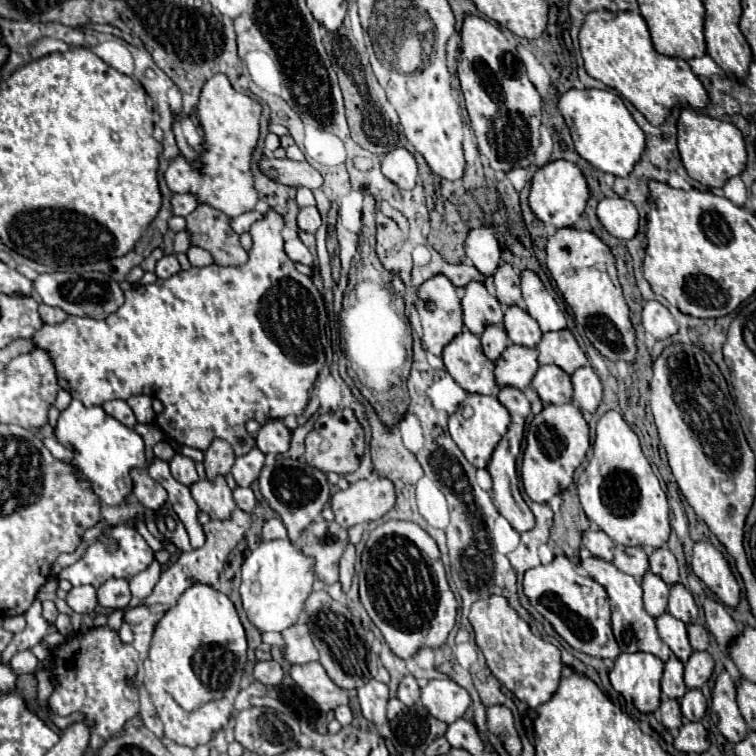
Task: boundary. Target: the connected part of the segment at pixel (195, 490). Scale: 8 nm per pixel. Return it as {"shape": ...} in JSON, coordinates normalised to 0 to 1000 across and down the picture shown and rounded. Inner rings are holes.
{"shape":[[[287,630],[284,635],[261,635],[261,640],[253,643],[253,653],[263,672],[279,685],[303,685],[311,675],[308,651],[300,643],[298,630]]]}

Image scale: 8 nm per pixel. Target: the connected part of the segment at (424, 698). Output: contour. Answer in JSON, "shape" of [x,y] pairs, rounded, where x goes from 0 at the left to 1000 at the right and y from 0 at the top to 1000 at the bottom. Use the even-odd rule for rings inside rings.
{"shape":[[[597,897],[586,899],[567,899],[557,910],[557,929],[560,934],[583,955],[602,955],[607,952],[623,931],[623,923],[615,910],[610,910]]]}

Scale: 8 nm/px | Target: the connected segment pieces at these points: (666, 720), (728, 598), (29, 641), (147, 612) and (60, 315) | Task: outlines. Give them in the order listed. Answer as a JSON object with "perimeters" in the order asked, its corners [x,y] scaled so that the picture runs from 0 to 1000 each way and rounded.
{"perimeters":[[[[880,921],[874,923],[874,955],[885,966],[896,966],[903,958],[903,947],[896,926],[880,926]]],[[[935,714],[919,717],[914,751],[919,762],[925,762],[938,780],[959,799],[975,802],[978,799],[978,772],[967,757],[962,738]]],[[[46,794],[41,799],[41,804],[30,812],[33,820],[36,820],[36,828],[30,836],[20,839],[15,852],[7,857],[4,868],[1,868],[1,878],[12,878],[12,873],[17,870],[20,862],[28,862],[28,860],[38,860],[41,854],[46,854],[49,849],[54,849],[60,841],[75,836],[73,825],[62,823],[57,815],[54,815],[54,796]]],[[[192,799],[176,804],[176,807],[171,807],[171,810],[165,812],[165,820],[171,820],[171,823],[176,825],[176,836],[179,836],[179,839],[184,839],[184,836],[200,839],[202,831],[205,831],[205,825],[208,825],[213,817],[216,817],[216,810],[205,810],[205,812],[202,812],[200,802],[192,802]]],[[[52,402],[52,418],[60,429],[78,429],[89,421],[89,415],[81,410],[81,407],[70,407],[70,405],[62,405],[62,402]]]]}

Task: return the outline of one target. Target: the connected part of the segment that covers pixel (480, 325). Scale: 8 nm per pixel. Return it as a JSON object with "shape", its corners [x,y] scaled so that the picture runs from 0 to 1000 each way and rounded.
{"shape":[[[623,370],[615,378],[610,405],[612,405],[612,429],[626,442],[639,442],[642,431],[665,426],[663,399],[655,392],[649,392],[634,370]]]}

